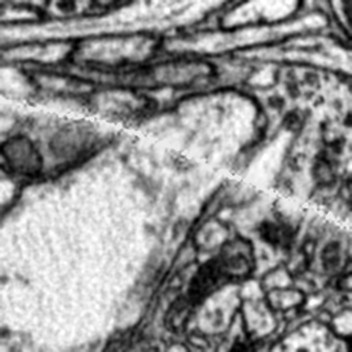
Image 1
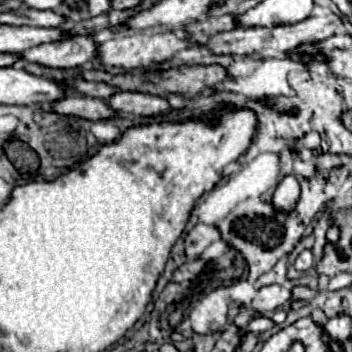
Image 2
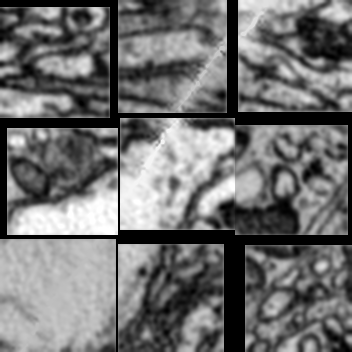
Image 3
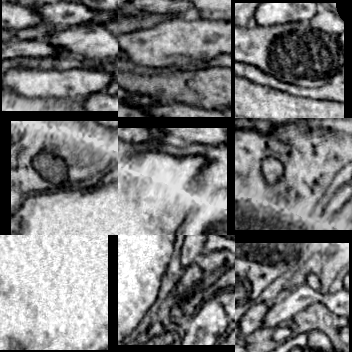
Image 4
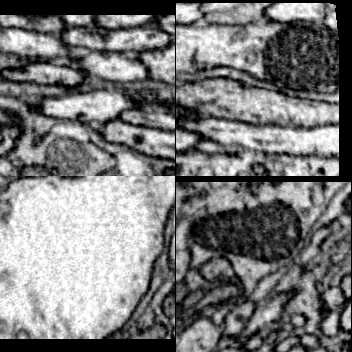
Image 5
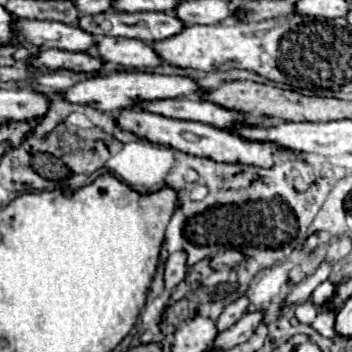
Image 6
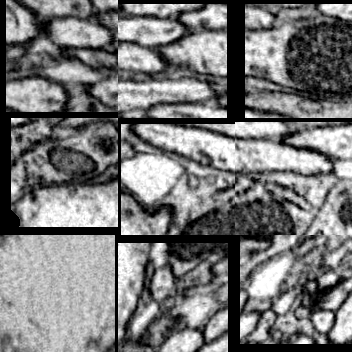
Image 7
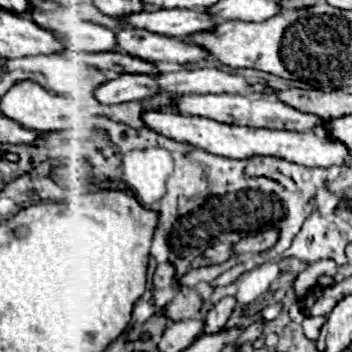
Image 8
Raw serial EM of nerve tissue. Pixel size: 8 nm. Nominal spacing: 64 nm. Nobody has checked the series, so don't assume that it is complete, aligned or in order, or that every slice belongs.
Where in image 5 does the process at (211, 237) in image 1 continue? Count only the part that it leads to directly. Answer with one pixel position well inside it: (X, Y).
(181, 262)

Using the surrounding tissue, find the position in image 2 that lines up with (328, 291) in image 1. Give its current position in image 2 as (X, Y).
(323, 289)

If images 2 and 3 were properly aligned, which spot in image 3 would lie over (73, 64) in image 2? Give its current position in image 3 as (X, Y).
(61, 77)

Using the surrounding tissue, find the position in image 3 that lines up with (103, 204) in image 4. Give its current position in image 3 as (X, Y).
(90, 215)

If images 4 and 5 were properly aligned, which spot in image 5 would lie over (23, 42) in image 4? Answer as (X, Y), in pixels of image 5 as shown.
(26, 66)

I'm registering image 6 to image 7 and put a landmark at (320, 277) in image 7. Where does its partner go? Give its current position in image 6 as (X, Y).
(315, 286)

